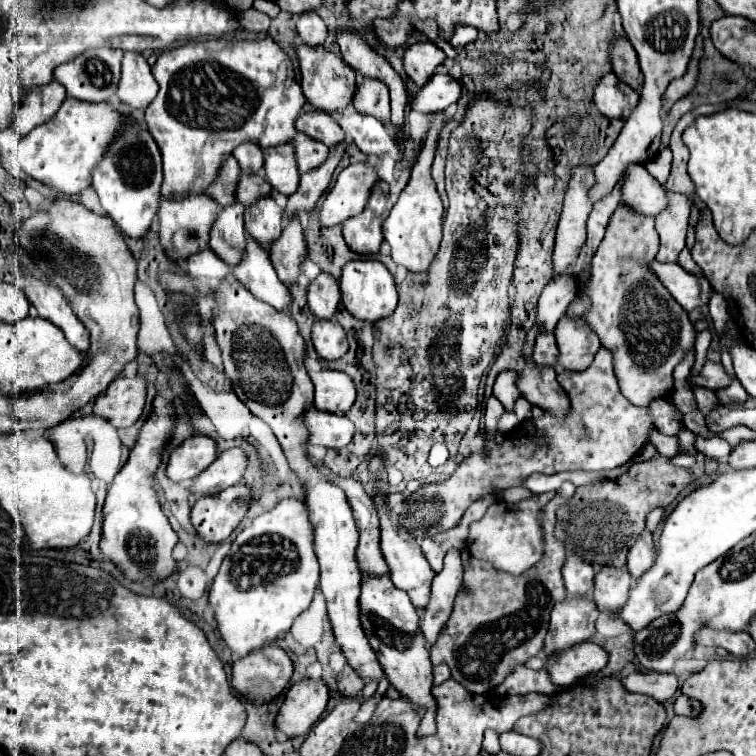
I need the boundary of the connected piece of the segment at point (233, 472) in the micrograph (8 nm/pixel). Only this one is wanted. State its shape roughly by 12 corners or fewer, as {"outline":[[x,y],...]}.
{"outline":[[234,447],[196,477],[192,493],[214,495],[242,481],[246,451]]}

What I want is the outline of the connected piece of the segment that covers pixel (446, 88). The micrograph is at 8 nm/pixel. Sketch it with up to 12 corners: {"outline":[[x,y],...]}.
{"outline":[[436,71],[412,101],[420,113],[444,111],[460,97],[460,83]]}

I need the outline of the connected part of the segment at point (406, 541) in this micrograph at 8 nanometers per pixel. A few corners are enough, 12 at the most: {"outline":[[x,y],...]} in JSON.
{"outline":[[382,493],[380,549],[392,583],[416,607],[428,603],[436,573]]}

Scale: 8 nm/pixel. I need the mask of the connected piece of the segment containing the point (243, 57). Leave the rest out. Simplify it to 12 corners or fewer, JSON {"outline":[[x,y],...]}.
{"outline":[[272,41],[164,51],[146,125],[162,195],[242,141],[288,143],[304,93]]}

